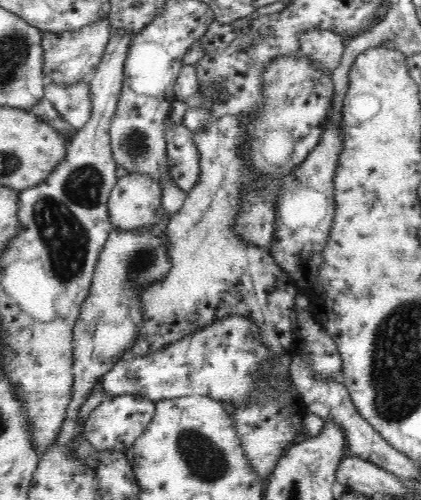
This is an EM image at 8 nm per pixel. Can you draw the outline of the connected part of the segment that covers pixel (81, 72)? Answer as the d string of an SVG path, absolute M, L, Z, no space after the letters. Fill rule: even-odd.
M108 18L98 20L73 32L44 32L42 47L44 52L43 73L46 81L53 84L79 84L88 80L101 64L113 30Z

